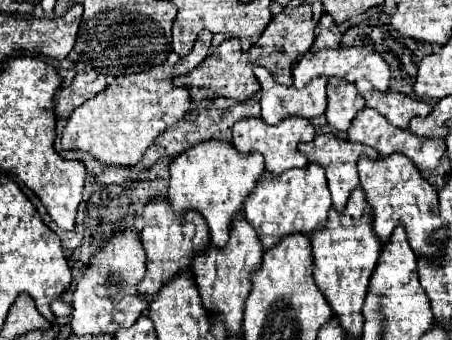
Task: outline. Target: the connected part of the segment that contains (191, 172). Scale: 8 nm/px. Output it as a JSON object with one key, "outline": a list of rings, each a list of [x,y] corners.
{"outline":[[[208,140],[204,144],[188,148],[184,154],[172,160],[168,202],[178,216],[184,216],[188,210],[202,214],[202,218],[210,228],[212,244],[218,250],[222,250],[228,242],[232,220],[242,212],[244,202],[258,184],[262,172],[264,172],[264,158],[258,152],[240,154],[228,142]]]}

